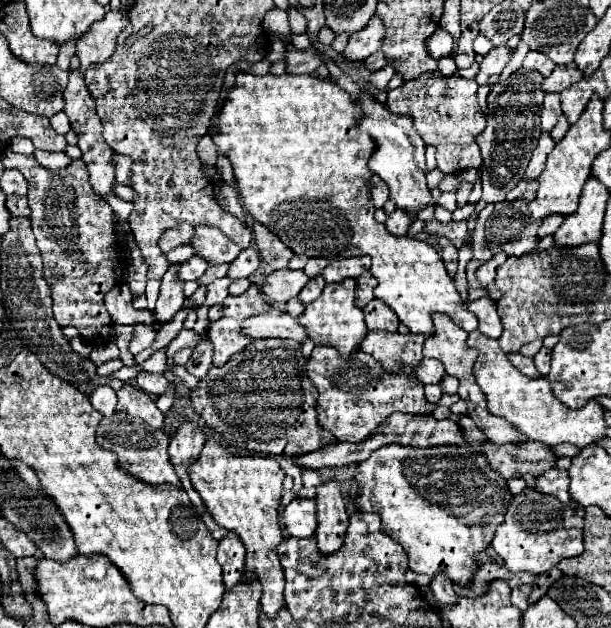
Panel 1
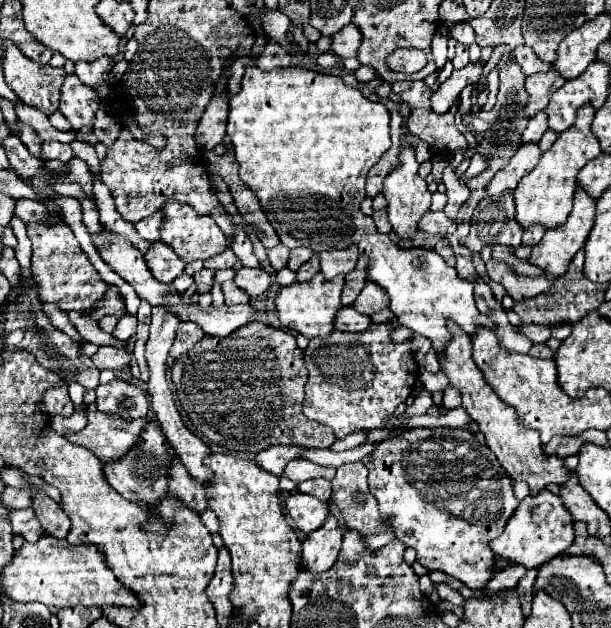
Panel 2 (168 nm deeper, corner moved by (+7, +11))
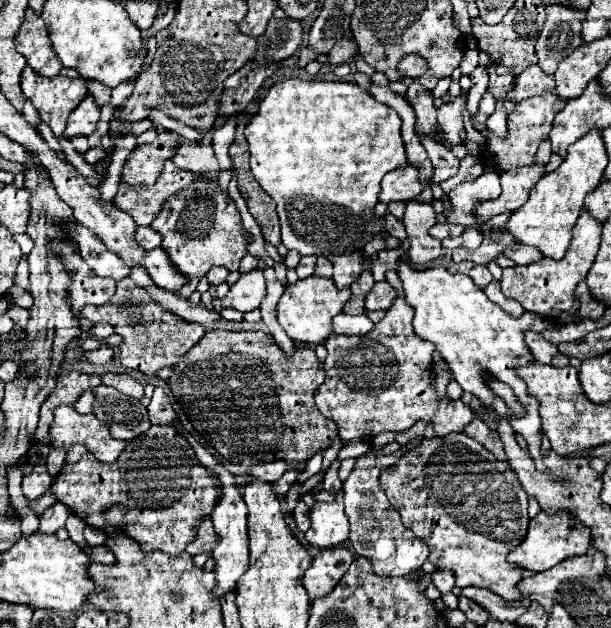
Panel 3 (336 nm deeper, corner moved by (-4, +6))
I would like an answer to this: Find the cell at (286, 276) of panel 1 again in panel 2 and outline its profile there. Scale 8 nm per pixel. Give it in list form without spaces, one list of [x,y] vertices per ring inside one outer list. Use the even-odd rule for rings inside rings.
[[[240,268],[240,270],[236,270],[234,282],[242,290],[246,290],[252,298],[256,298],[256,296],[262,296],[270,288],[272,274],[268,274],[262,268]]]

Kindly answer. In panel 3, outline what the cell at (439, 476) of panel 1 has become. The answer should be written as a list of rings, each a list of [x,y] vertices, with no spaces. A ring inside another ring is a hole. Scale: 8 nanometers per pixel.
[[[455,433],[447,437],[423,439],[415,449],[401,455],[397,465],[383,469],[379,481],[391,505],[395,505],[395,509],[399,511],[403,525],[427,543],[431,551],[429,561],[437,569],[453,571],[457,587],[475,585],[489,589],[507,601],[521,599],[521,591],[517,589],[517,585],[523,579],[523,567],[511,565],[507,561],[507,553],[511,553],[511,549],[517,547],[527,535],[529,495],[519,485],[513,469],[495,459],[495,455],[475,439]]]

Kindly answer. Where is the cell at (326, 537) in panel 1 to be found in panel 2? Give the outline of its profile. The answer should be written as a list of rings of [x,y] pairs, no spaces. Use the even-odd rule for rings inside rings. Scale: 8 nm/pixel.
[[[328,514],[324,524],[306,536],[302,542],[302,564],[314,574],[326,572],[336,562],[336,556],[342,546],[342,526],[334,514]]]

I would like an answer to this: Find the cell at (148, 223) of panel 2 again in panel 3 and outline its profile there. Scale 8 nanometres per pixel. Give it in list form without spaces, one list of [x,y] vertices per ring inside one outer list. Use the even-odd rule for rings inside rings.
[[[137,227],[135,239],[141,245],[141,249],[145,249],[145,251],[151,251],[161,245],[161,235],[157,231],[153,231],[151,227]]]

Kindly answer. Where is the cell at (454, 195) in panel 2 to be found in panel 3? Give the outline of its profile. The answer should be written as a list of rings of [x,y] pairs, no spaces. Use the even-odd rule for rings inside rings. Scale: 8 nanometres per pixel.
[[[477,225],[475,227],[467,227],[465,233],[461,237],[455,237],[455,239],[444,239],[442,241],[443,247],[447,249],[455,249],[455,247],[467,247],[467,249],[477,249],[481,245],[481,233],[477,231]]]

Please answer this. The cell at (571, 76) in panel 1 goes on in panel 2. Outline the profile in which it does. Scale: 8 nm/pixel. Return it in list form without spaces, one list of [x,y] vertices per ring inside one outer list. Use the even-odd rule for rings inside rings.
[[[550,68],[544,74],[532,74],[526,78],[526,90],[530,94],[528,100],[528,110],[526,116],[534,116],[536,112],[540,112],[542,108],[546,108],[550,94],[554,90],[558,90],[564,84],[564,76],[560,76],[560,72],[556,72],[554,68]]]

